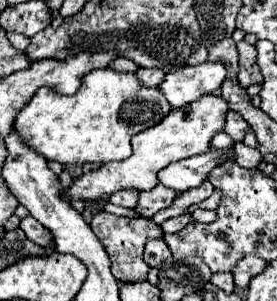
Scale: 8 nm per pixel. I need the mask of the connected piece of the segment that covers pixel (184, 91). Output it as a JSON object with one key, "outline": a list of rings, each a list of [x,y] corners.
{"outline":[[[200,62],[196,66],[186,66],[176,72],[166,74],[166,80],[160,84],[160,90],[164,92],[166,100],[174,108],[180,108],[180,106],[192,104],[194,100],[198,100],[204,94],[212,94],[214,90],[218,90],[222,86],[224,80],[226,80],[226,66],[222,62]]]}

